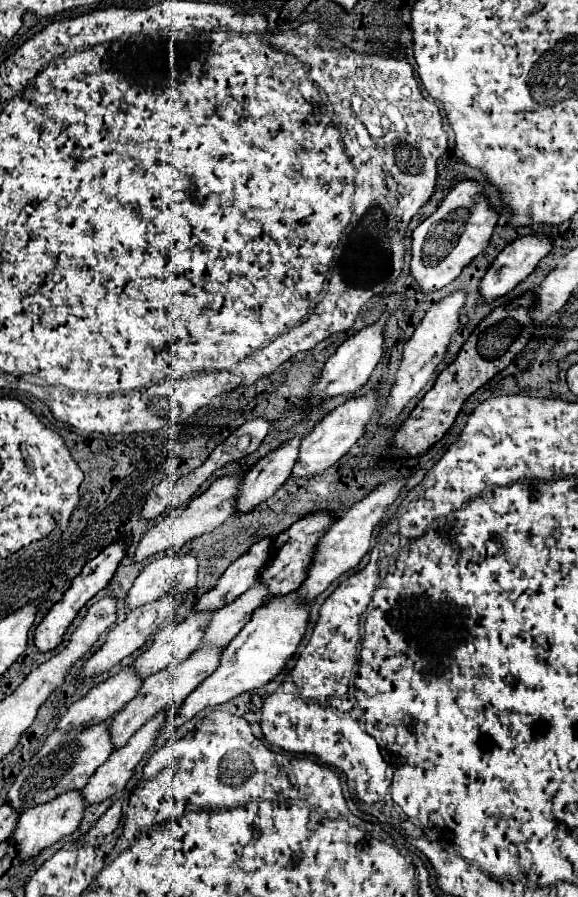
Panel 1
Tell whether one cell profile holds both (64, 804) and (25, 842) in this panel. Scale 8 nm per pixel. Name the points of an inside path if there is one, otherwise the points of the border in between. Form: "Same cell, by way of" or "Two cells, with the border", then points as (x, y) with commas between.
Same cell, by way of (48, 827)

